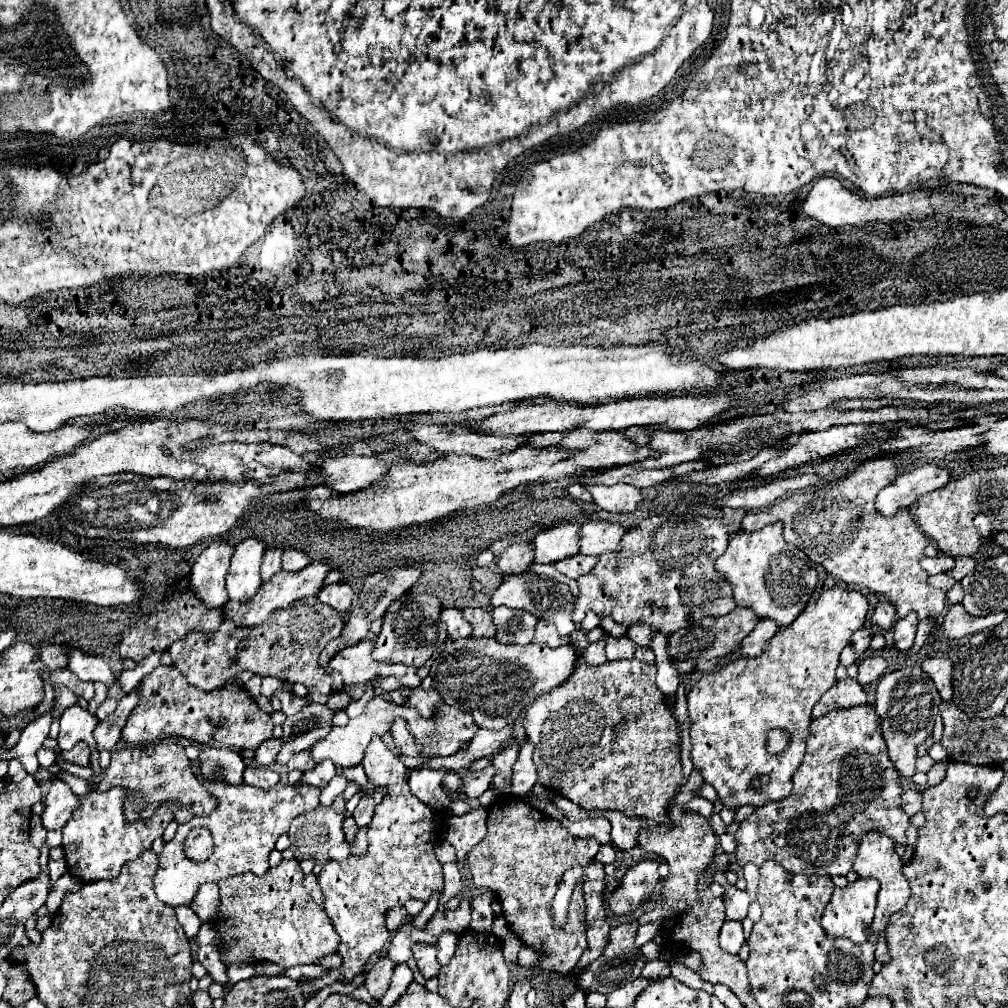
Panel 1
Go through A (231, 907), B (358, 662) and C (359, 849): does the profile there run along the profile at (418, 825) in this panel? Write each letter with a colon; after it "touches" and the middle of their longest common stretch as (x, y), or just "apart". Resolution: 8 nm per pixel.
A: touches (333, 927)
B: apart
C: touches (366, 847)

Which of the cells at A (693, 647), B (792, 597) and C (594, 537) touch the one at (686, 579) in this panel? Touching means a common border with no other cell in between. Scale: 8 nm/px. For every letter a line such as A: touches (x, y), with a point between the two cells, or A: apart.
A: touches (700, 620)
B: touches (721, 575)
C: touches (619, 548)

